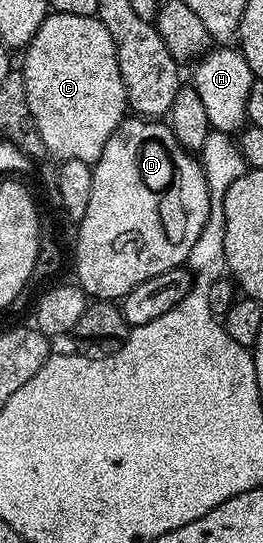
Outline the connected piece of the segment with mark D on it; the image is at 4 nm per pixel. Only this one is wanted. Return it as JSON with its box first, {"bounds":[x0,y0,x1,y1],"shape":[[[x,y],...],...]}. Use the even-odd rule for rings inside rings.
{"bounds":[76,116,209,301],"shape":[[[126,116],[111,139],[107,139],[103,155],[93,165],[87,215],[83,215],[76,226],[76,284],[98,301],[124,299],[139,283],[147,283],[147,279],[155,279],[155,275],[163,275],[163,271],[182,268],[188,262],[191,247],[195,247],[195,239],[199,239],[208,214],[209,192],[201,162],[181,146],[173,134],[172,124],[161,119]]]}

